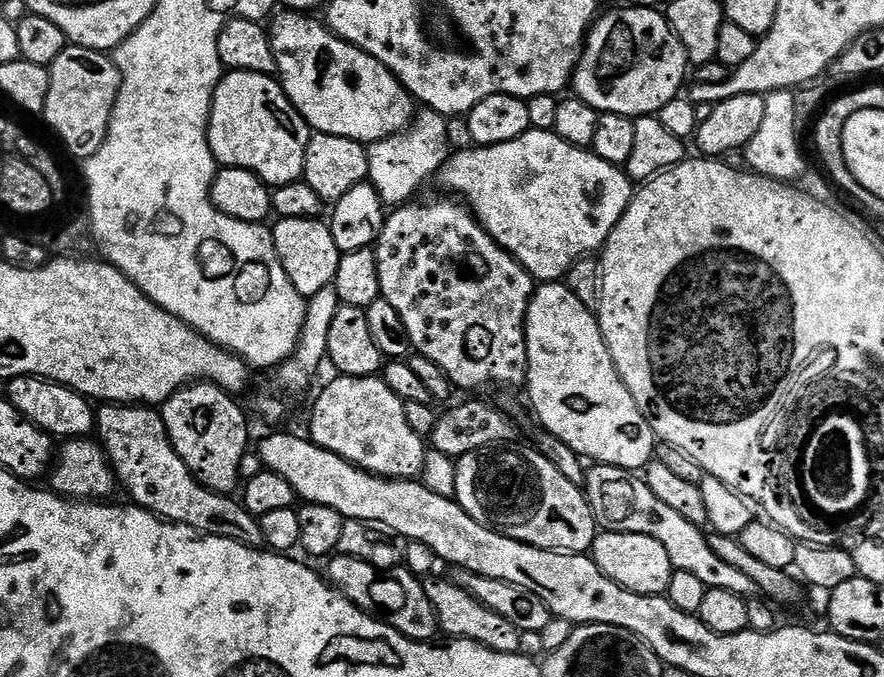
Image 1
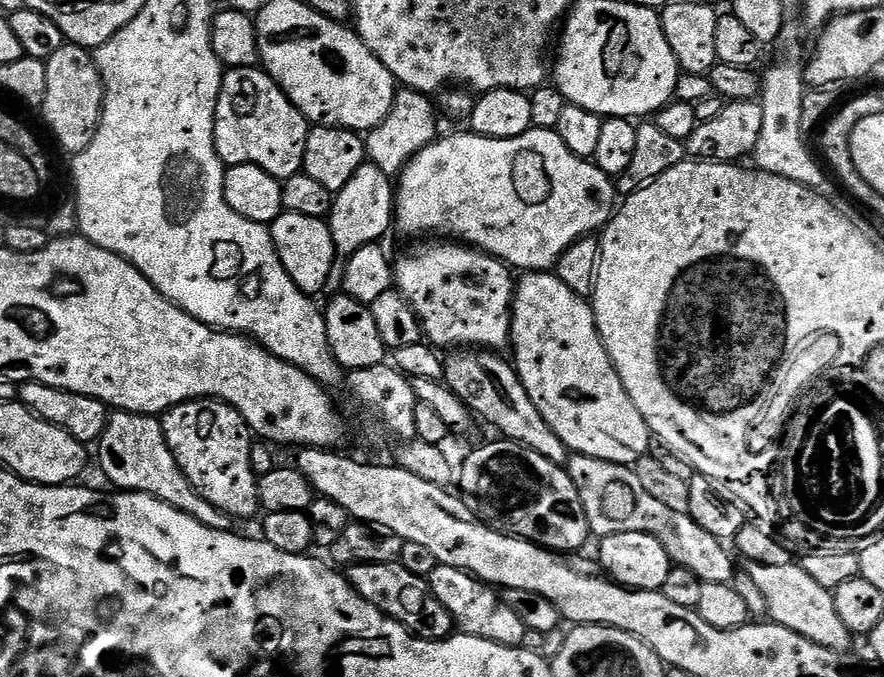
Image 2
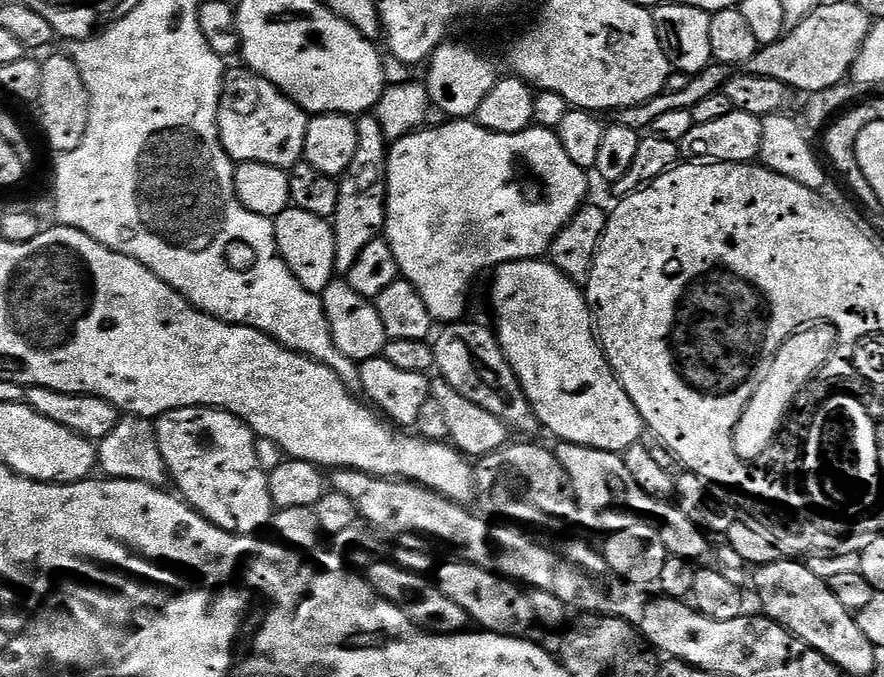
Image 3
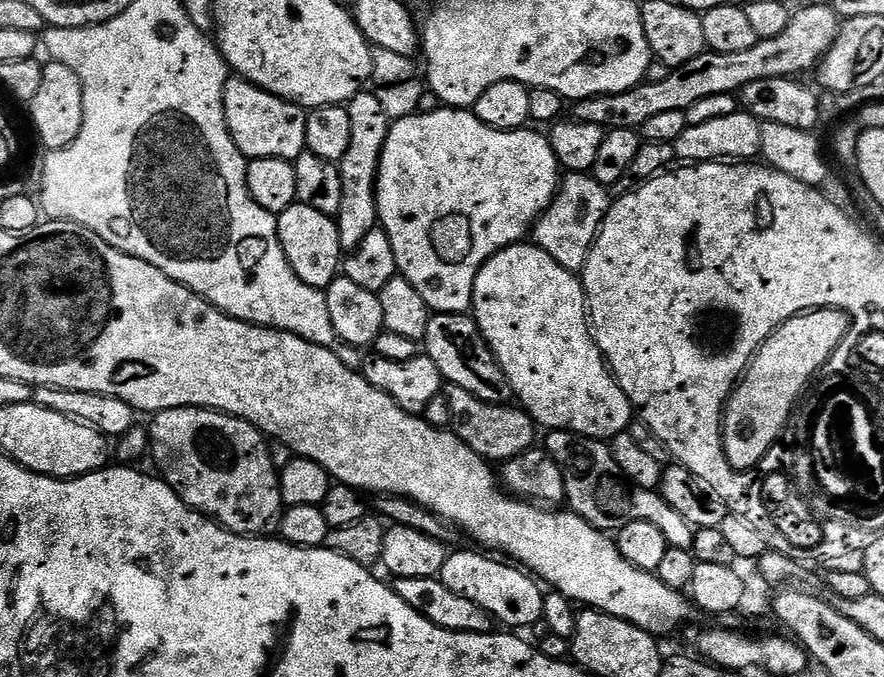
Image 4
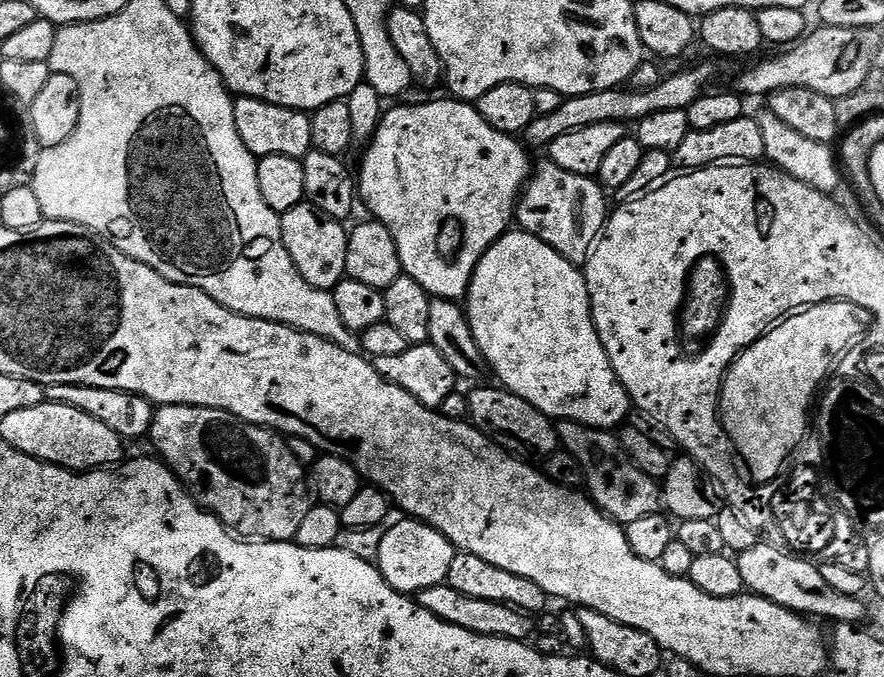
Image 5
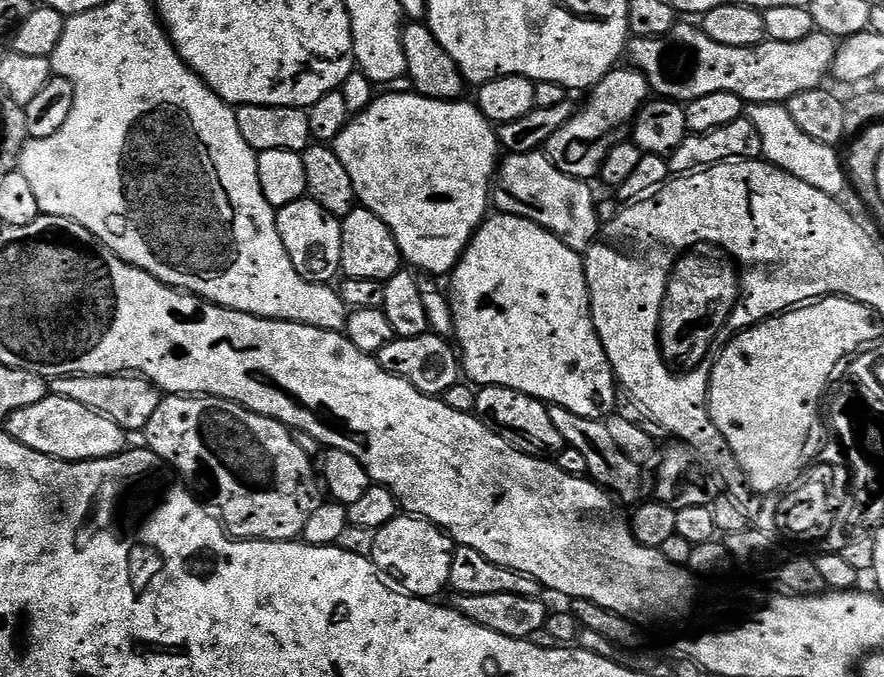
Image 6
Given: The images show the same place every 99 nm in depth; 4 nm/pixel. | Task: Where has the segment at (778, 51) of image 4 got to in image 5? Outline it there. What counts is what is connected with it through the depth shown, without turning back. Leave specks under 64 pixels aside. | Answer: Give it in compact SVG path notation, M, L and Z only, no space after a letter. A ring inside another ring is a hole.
M700 64L697 68L684 68L673 76L665 75L660 83L652 88L629 90L621 86L581 96L569 96L564 99L562 106L558 106L558 110L554 110L554 114L537 116L532 120L523 130L522 143L529 150L535 150L535 148L544 150L554 142L554 138L562 138L562 134L570 134L574 130L582 130L598 122L615 122L628 126L650 114L656 114L658 110L686 110L698 97L709 91L708 83L715 74L714 65Z

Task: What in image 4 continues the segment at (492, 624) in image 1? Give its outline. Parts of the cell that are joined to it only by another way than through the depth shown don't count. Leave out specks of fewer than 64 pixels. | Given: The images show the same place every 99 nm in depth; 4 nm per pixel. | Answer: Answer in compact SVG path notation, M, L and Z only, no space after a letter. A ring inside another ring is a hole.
M449 551L438 579L450 590L454 590L454 594L462 594L462 598L467 598L482 610L486 610L486 614L490 614L497 625L505 624L508 627L505 629L530 630L534 622L544 619L545 589L525 569L515 563L505 562L495 555L475 551Z

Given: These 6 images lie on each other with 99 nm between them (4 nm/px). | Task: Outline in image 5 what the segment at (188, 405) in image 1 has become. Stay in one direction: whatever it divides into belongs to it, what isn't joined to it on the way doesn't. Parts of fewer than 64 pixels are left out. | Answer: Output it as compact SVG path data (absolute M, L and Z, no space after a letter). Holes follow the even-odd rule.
M166 404L155 409L152 417L152 431L150 441L157 448L159 459L167 464L177 477L182 481L185 488L188 489L193 500L200 505L206 512L211 512L213 516L220 519L225 528L231 530L237 537L247 538L253 542L257 540L279 540L281 542L295 541L298 534L298 526L302 526L302 518L306 518L310 507L310 480L300 468L296 468L296 456L288 452L285 443L285 437L281 433L271 429L263 428L260 424L251 424L226 410L214 410L213 408L191 408L190 406L174 406Z

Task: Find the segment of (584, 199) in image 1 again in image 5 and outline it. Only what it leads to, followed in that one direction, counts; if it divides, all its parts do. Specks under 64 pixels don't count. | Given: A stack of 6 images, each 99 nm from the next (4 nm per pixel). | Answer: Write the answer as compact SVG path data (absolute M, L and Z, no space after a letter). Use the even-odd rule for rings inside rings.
M432 98L427 104L422 105L397 103L389 112L387 109L381 115L376 133L363 149L365 152L364 157L360 160L360 176L358 172L358 196L362 204L372 211L369 213L379 220L382 226L386 226L386 230L390 230L390 234L398 246L398 258L403 275L414 278L414 282L418 282L418 286L422 286L422 290L426 290L429 297L438 300L459 301L461 298L467 297L468 283L472 280L472 274L482 254L499 236L503 236L505 232L509 231L516 215L516 202L520 199L522 189L527 185L528 177L534 168L534 160L528 157L531 156L529 149L525 148L515 135L494 130L494 126L487 124L480 111L471 103L455 98L447 99Z

